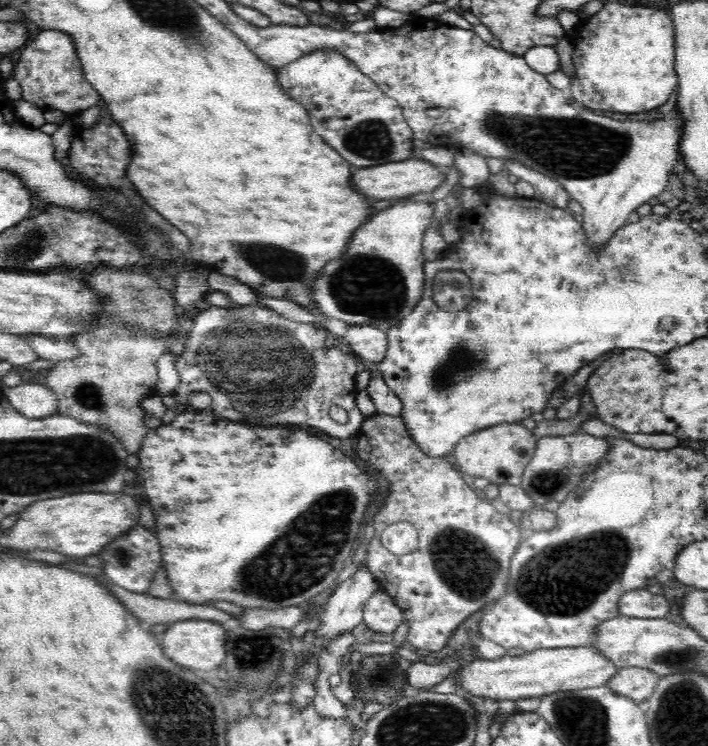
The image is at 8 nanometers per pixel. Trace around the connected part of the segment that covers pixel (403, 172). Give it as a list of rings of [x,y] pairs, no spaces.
[[[410,158],[376,166],[376,168],[358,168],[352,174],[352,184],[370,199],[386,200],[400,197],[427,197],[445,180],[445,169],[426,160]]]

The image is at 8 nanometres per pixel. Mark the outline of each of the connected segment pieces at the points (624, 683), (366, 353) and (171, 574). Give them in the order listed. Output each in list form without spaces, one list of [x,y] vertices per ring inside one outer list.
[[[640,667],[621,668],[608,680],[606,686],[622,696],[640,702],[649,699],[656,690],[661,676]]]
[[[350,325],[344,340],[350,344],[352,352],[358,358],[364,358],[373,363],[380,363],[388,351],[387,332],[374,325]]]
[[[187,410],[176,415],[170,425],[158,426],[150,429],[138,452],[138,471],[143,475],[146,493],[143,499],[153,508],[155,516],[155,534],[161,546],[161,566],[167,574],[171,598],[176,601],[206,605],[217,600],[226,600],[245,608],[263,608],[272,610],[298,606],[310,598],[322,594],[324,590],[330,590],[336,586],[338,572],[342,572],[349,564],[350,552],[354,548],[356,536],[360,528],[365,508],[378,495],[378,488],[372,476],[360,469],[350,457],[342,453],[341,449],[333,448],[330,443],[322,438],[302,432],[297,428],[286,425],[272,426],[272,428],[250,427],[242,423],[236,423],[220,419],[210,410]]]

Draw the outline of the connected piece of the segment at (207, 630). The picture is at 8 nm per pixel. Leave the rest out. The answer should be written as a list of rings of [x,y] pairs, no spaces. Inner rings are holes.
[[[190,619],[186,622],[173,622],[160,640],[162,650],[168,658],[178,662],[180,666],[194,668],[194,670],[209,671],[222,666],[226,658],[225,638],[228,632],[221,624],[211,620]]]

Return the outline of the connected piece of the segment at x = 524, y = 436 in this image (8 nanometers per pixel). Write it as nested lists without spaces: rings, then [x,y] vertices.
[[[502,423],[478,430],[460,439],[451,453],[453,466],[470,476],[487,478],[498,486],[520,485],[526,466],[534,456],[538,438],[530,430],[518,423]]]

